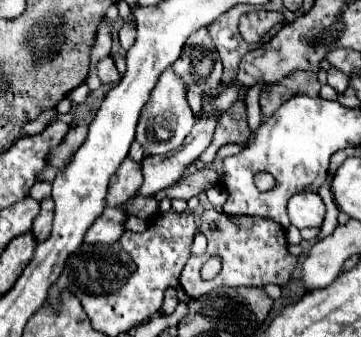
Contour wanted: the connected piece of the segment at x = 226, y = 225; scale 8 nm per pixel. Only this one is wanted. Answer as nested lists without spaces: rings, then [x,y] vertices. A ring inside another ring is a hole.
[[[208,209],[200,217],[200,233],[208,239],[208,251],[202,257],[190,257],[182,275],[180,285],[192,299],[198,299],[210,293],[216,287],[262,287],[266,283],[284,285],[288,283],[292,269],[296,267],[296,257],[292,257],[286,249],[286,235],[278,223],[270,219],[252,219],[252,217],[230,217],[220,211]],[[210,223],[216,223],[216,231],[210,231]],[[218,255],[222,259],[222,271],[216,279],[204,281],[200,277],[200,267],[206,263],[208,257]]]

